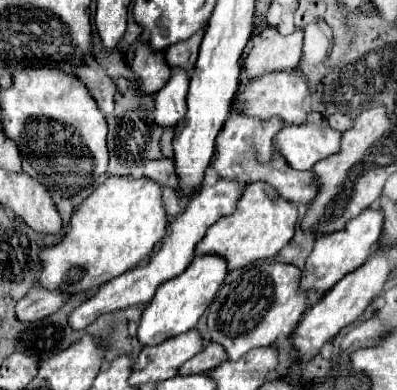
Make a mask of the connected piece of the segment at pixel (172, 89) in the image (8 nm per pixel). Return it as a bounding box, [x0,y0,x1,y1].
[153,68,189,128]

